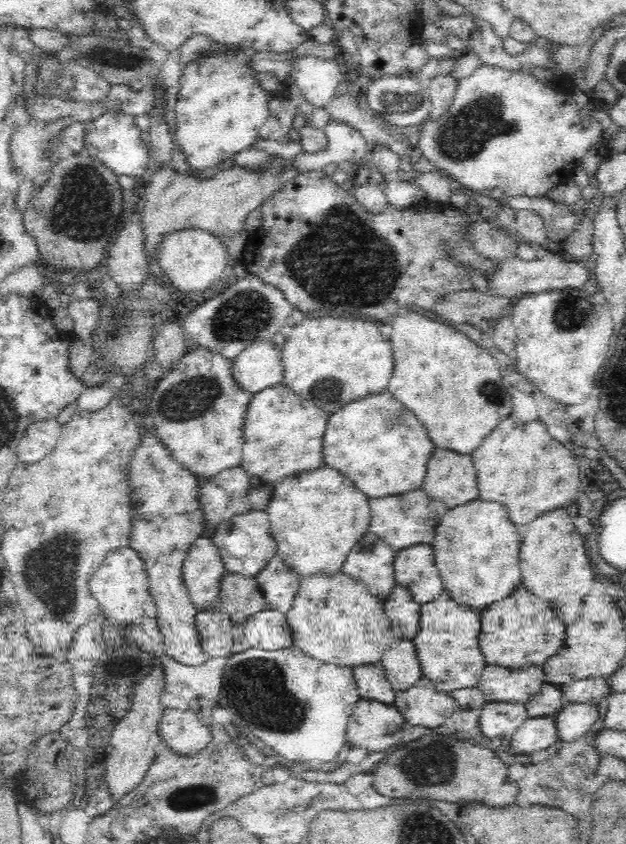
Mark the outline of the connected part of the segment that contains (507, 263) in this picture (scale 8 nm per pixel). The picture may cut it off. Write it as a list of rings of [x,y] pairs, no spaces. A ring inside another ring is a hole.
[[[559,254],[544,255],[530,260],[511,257],[504,259],[499,270],[488,280],[487,294],[494,296],[521,296],[527,293],[540,294],[541,292],[552,292],[564,290],[564,288],[581,289],[586,282],[593,278],[593,271],[588,270],[581,262],[566,262]]]

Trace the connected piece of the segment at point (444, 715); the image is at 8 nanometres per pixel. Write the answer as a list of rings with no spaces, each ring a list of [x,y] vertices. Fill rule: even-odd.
[[[424,676],[410,688],[397,691],[394,705],[404,715],[406,726],[428,728],[444,727],[447,718],[461,708],[456,698],[434,688]]]

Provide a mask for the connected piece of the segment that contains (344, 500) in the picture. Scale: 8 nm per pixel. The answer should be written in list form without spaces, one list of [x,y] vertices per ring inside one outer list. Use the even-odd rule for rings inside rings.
[[[334,468],[288,476],[274,484],[271,498],[265,511],[270,516],[277,552],[301,577],[340,572],[350,550],[368,532],[371,510],[368,498]]]

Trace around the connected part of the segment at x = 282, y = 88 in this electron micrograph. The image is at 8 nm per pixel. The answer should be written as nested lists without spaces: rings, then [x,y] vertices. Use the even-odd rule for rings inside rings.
[[[280,84],[272,91],[267,91],[269,118],[260,130],[259,138],[284,142],[292,130],[296,116],[300,114],[298,106],[292,100],[292,90],[288,84]]]

